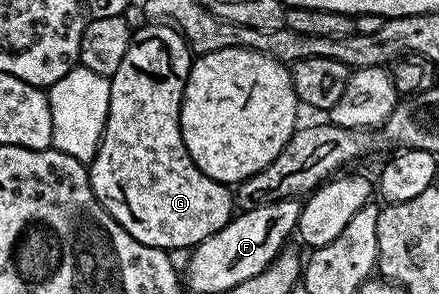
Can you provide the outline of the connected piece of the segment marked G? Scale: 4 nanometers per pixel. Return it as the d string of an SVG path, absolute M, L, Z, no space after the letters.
M155 21L149 27L137 26L132 33L130 49L122 57L122 65L110 76L110 109L104 135L88 167L88 180L94 197L142 245L172 251L176 247L197 247L206 237L218 233L234 218L234 191L229 184L219 183L194 165L184 144L180 128L180 103L188 74L194 62L192 48L175 27Z

